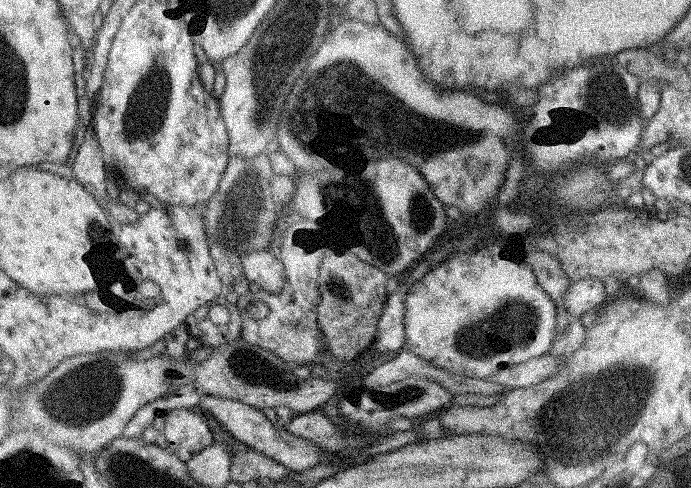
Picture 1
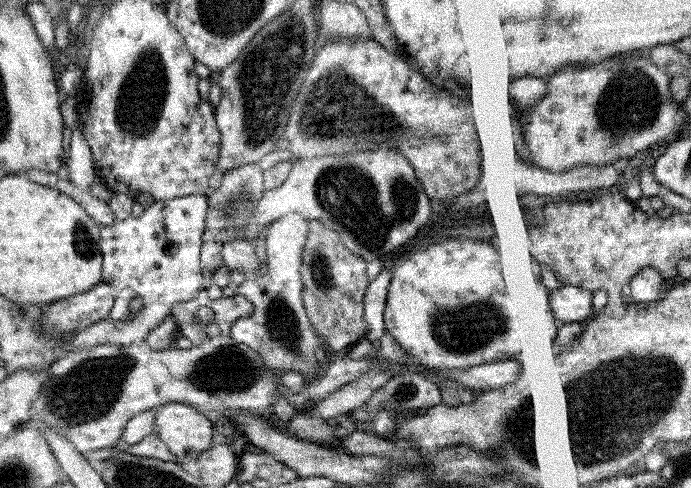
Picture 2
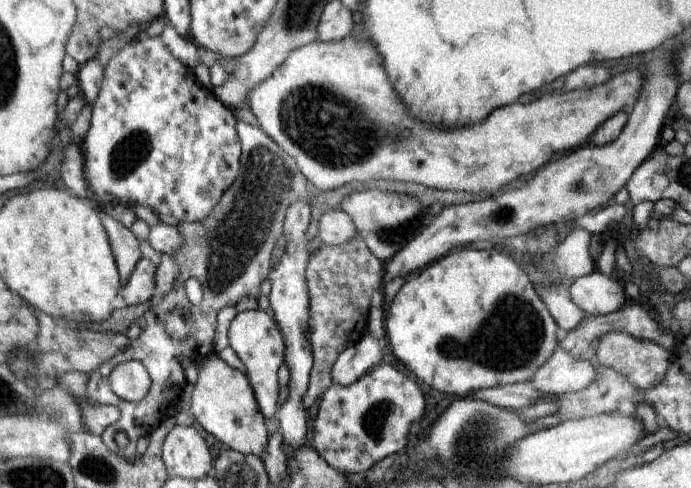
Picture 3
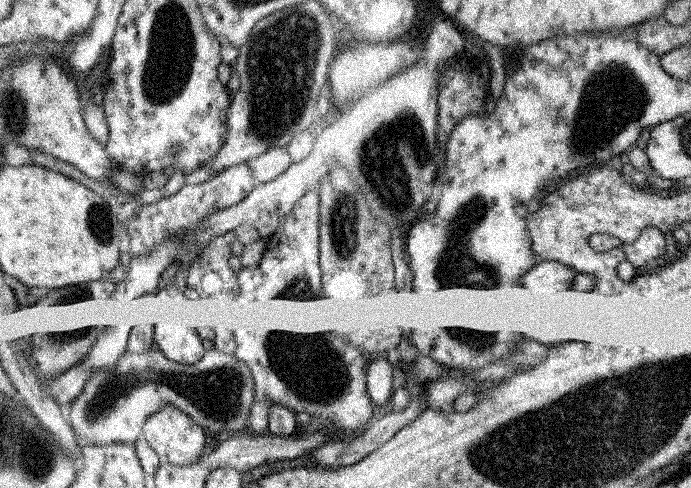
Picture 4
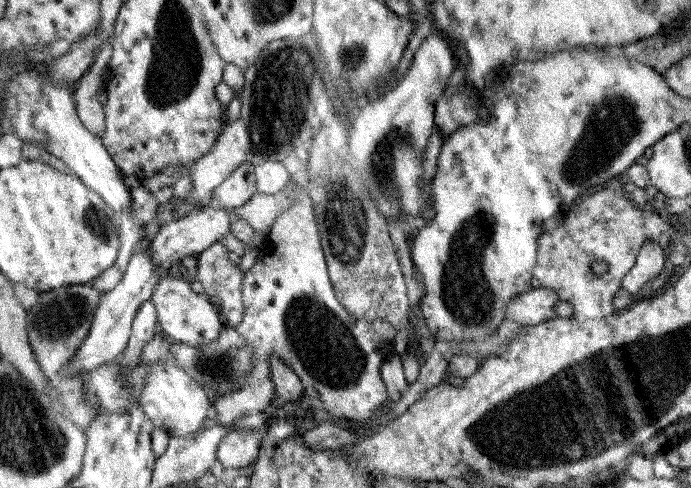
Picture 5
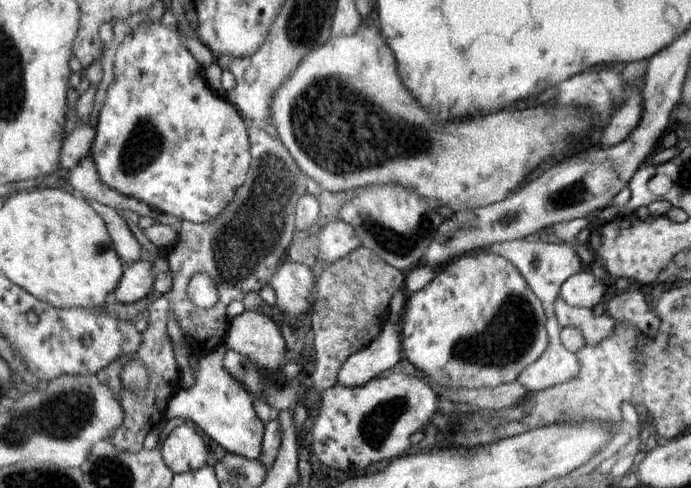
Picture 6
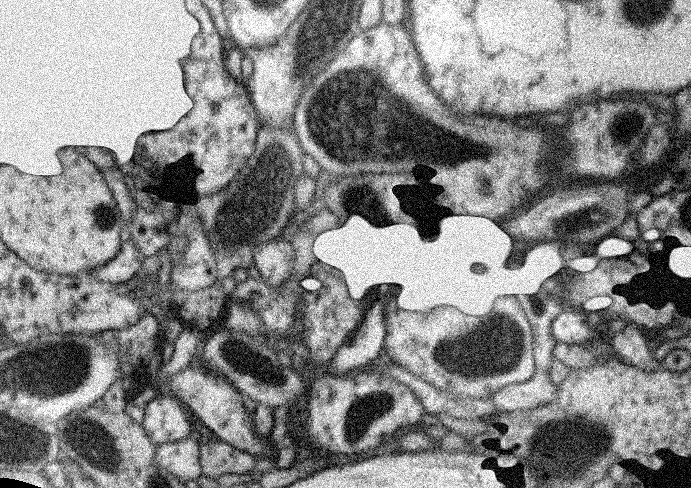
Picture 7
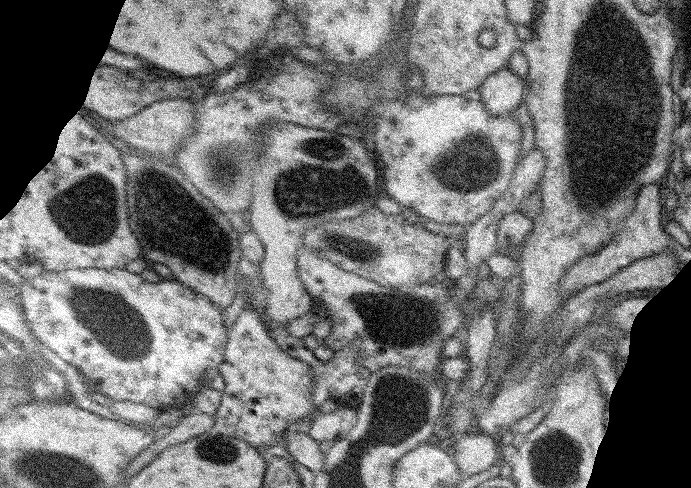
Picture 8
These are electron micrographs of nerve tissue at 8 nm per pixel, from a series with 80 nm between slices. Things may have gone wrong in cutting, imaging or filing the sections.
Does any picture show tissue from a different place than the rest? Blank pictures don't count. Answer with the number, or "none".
none

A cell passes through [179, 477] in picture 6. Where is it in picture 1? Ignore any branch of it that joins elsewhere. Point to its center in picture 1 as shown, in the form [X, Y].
[212, 468]

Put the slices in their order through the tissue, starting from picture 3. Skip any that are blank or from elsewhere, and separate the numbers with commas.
3, 6, 7, 1, 2, 8, 4, 5

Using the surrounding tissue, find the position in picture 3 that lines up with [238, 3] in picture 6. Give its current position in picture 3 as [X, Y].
[230, 4]

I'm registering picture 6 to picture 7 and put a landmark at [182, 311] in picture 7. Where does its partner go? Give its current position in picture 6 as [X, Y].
[193, 330]

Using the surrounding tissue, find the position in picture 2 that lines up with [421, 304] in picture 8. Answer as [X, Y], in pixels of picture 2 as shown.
[313, 342]

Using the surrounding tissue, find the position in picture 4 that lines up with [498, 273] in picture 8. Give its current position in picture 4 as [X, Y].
[388, 413]

